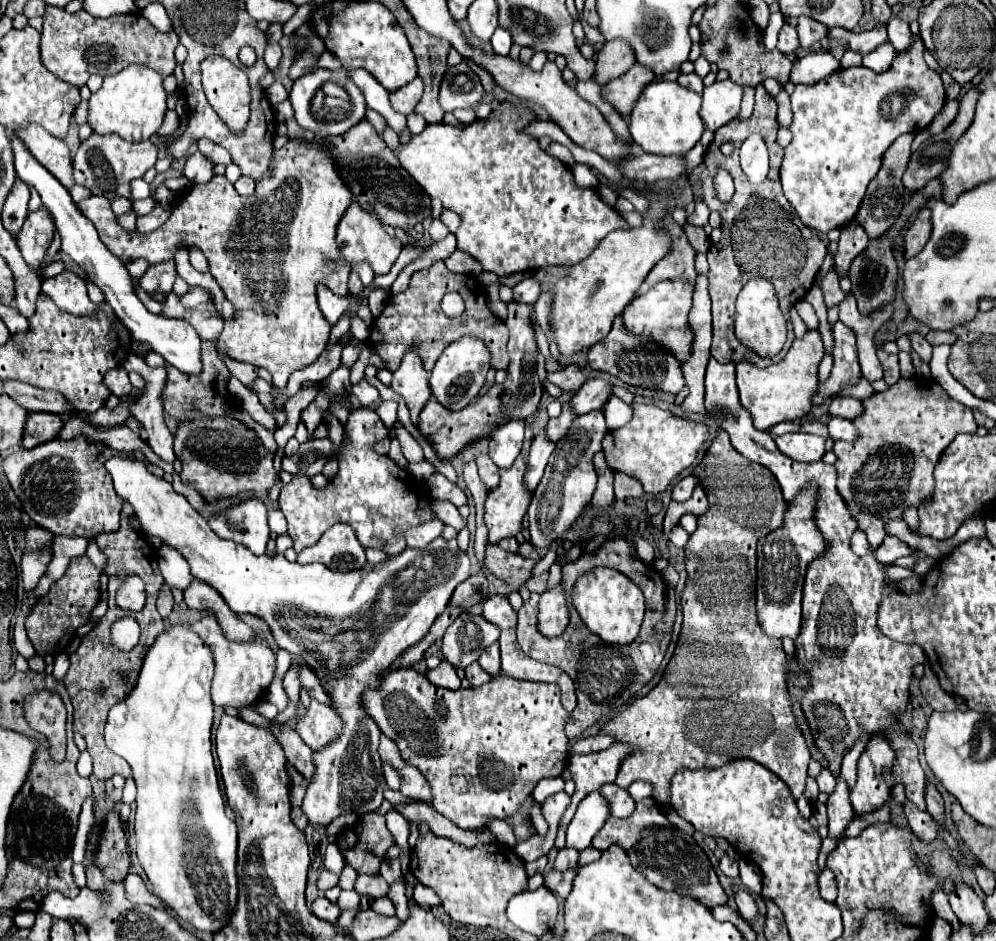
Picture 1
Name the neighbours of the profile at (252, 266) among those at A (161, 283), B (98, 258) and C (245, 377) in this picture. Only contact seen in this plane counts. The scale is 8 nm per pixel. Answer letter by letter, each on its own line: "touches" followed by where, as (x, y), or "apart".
A: touches (161, 262)
B: touches (98, 234)
C: touches (236, 359)

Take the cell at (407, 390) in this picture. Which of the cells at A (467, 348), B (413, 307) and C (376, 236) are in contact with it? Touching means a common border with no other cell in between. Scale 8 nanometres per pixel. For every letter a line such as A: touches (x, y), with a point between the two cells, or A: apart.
A: touches (429, 385)
B: touches (420, 355)
C: apart

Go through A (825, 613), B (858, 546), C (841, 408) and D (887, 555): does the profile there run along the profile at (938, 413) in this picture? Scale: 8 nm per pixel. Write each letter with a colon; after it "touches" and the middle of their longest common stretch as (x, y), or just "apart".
A: touches (842, 497)
B: touches (866, 538)
C: touches (862, 410)
D: touches (882, 541)

